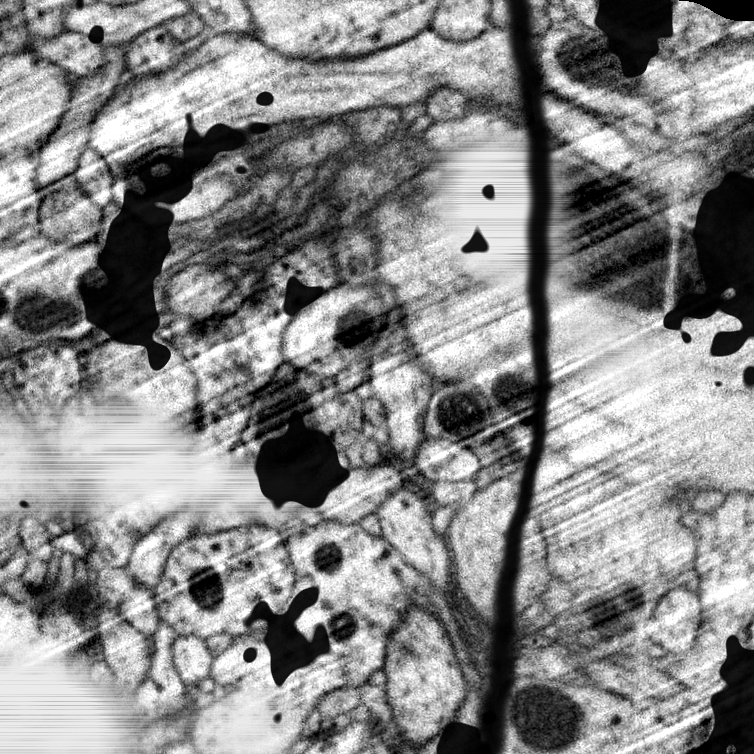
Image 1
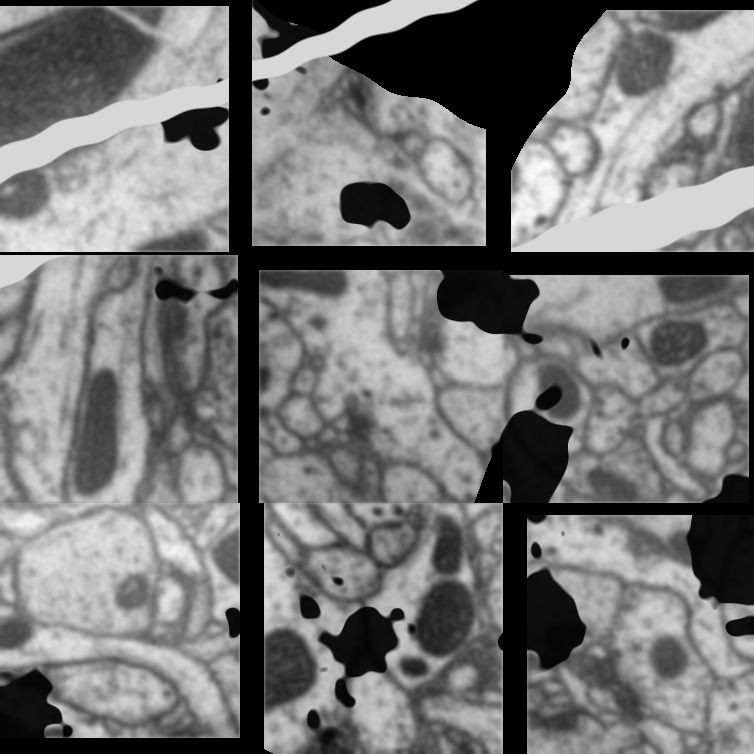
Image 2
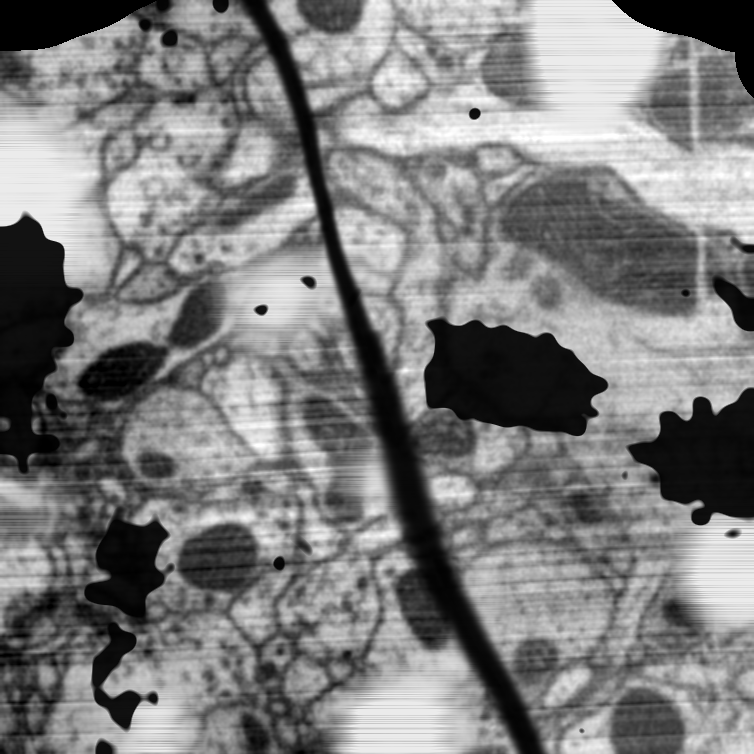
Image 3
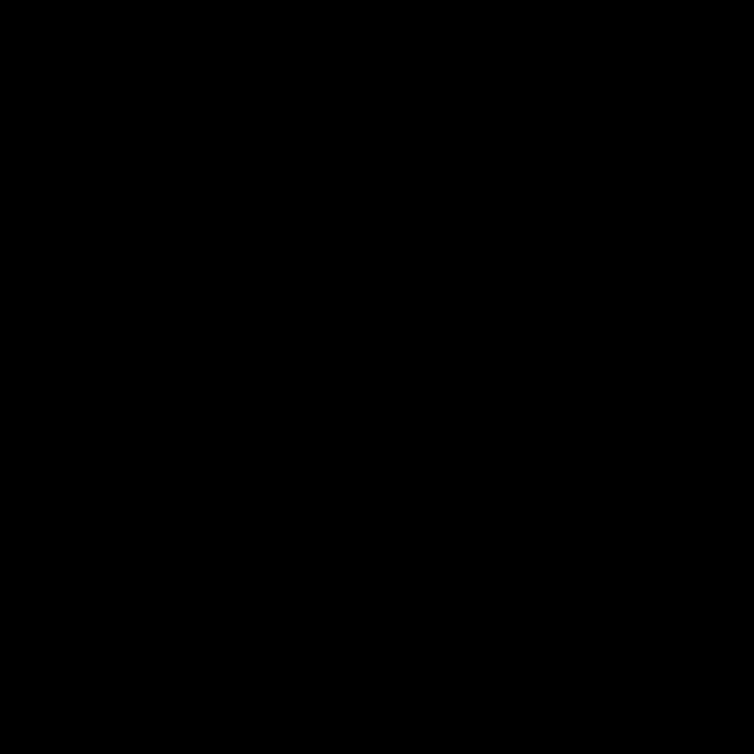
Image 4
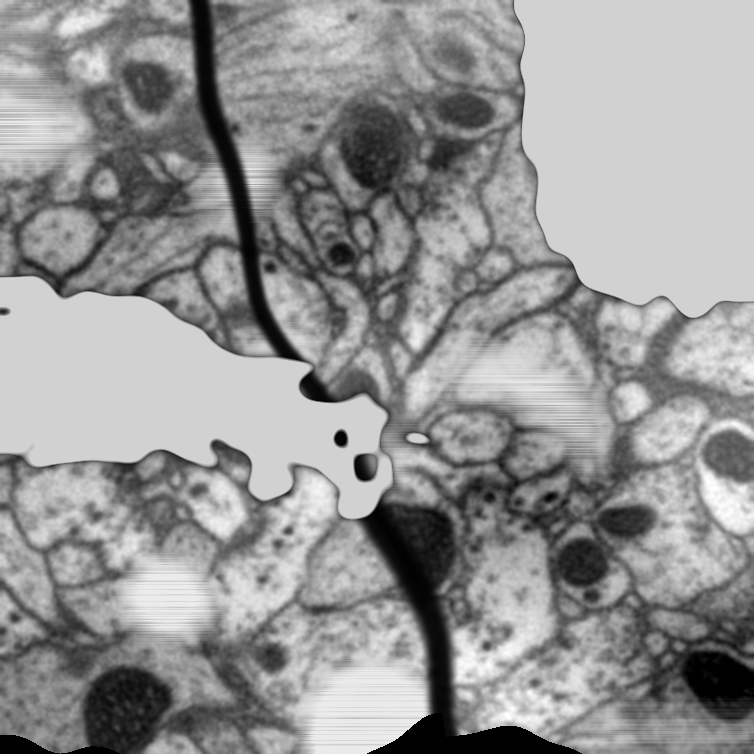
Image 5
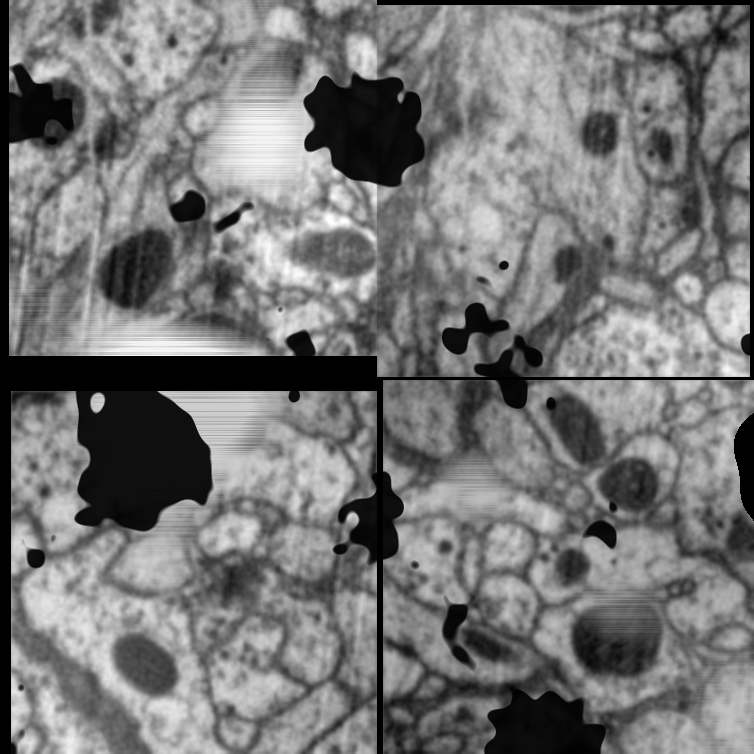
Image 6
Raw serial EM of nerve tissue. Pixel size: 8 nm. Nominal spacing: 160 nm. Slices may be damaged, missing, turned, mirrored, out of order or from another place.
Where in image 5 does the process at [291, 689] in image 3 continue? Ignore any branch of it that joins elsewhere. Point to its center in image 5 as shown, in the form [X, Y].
[535, 452]

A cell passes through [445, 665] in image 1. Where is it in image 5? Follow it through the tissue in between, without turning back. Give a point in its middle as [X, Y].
[473, 321]

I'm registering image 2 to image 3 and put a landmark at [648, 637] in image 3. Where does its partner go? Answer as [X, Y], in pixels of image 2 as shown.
[179, 511]

